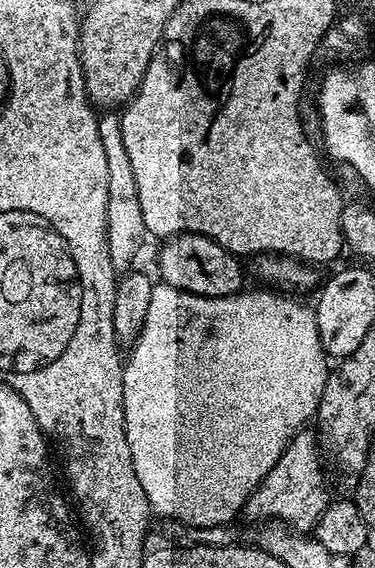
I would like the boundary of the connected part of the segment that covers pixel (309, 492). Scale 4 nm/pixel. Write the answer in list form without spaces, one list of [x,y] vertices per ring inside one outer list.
[[[301,431],[288,442],[282,451],[280,458],[274,463],[274,467],[260,481],[260,486],[254,490],[244,502],[243,512],[252,517],[264,517],[260,519],[279,519],[283,524],[297,530],[310,531],[316,526],[316,520],[322,511],[328,506],[330,494],[328,485],[324,482],[324,465],[320,462],[320,453],[316,450],[318,437],[315,432]]]

